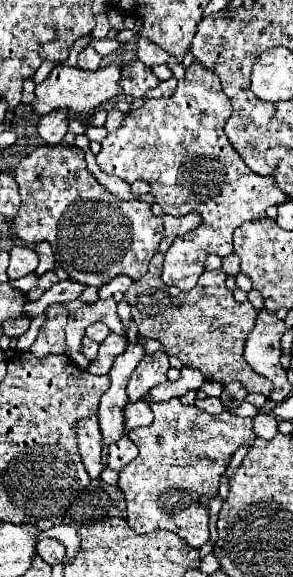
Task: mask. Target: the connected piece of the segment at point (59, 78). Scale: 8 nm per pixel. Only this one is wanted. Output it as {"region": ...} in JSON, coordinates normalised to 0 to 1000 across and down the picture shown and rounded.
{"region":[[[410,97],[396,104],[382,104],[362,118],[341,118],[341,121],[280,121],[280,118],[191,111],[184,121],[164,128],[164,135],[123,149],[123,173],[109,184],[116,184],[123,198],[137,198],[137,201],[150,201],[177,191],[198,191],[198,187],[225,187],[259,198],[294,198],[294,194],[321,191],[334,180],[416,163],[410,135],[416,135],[416,101]]]}

